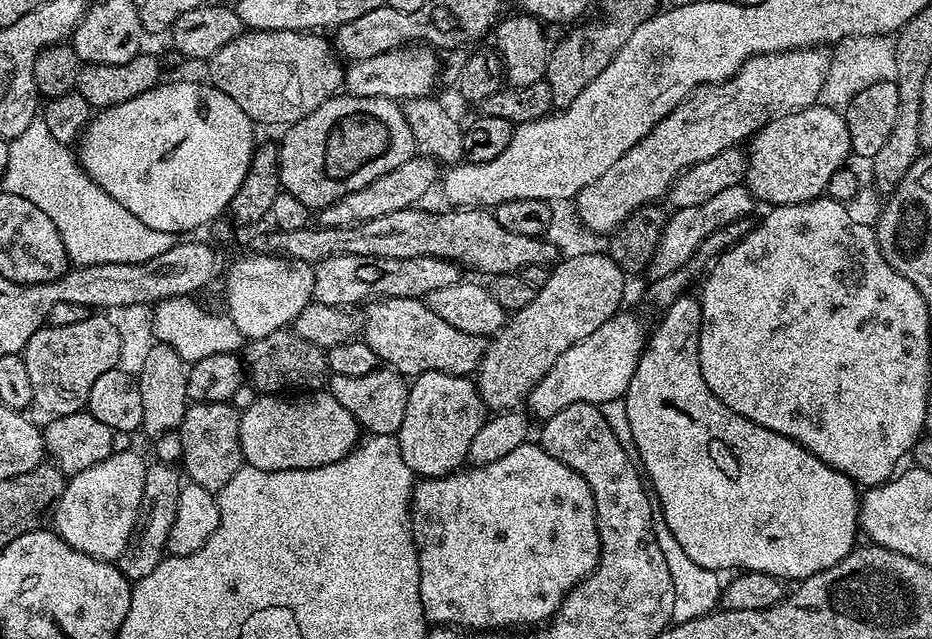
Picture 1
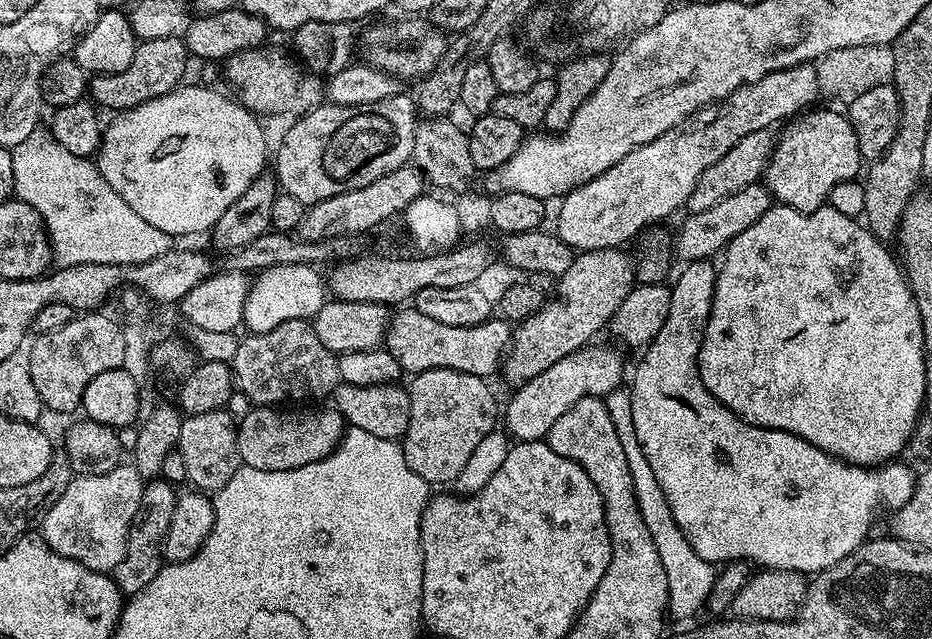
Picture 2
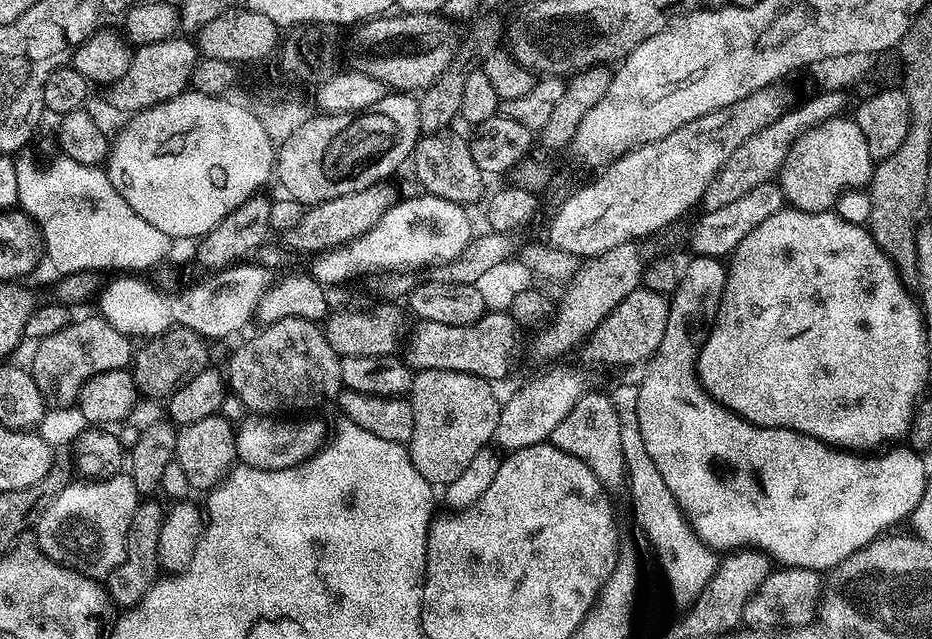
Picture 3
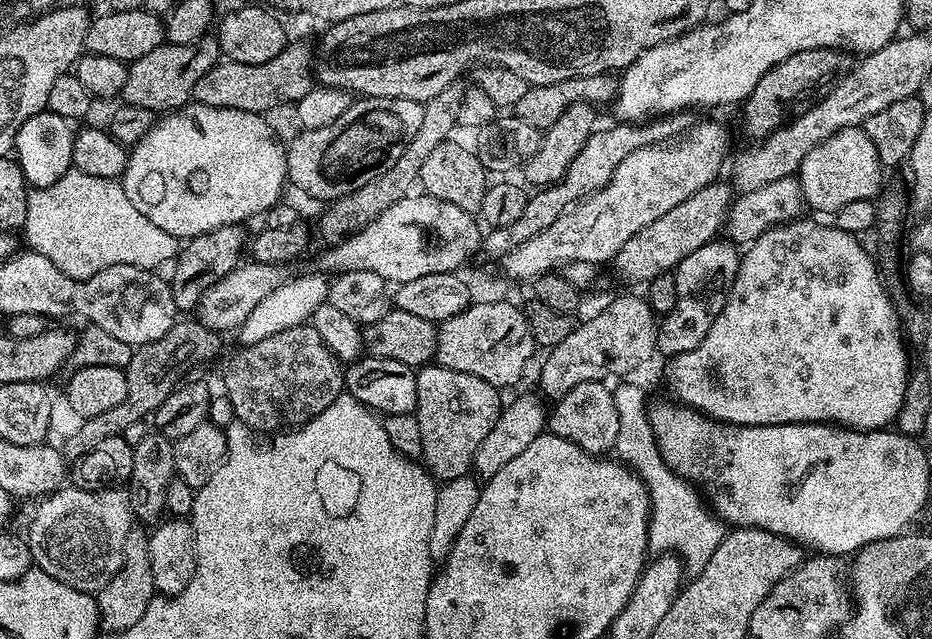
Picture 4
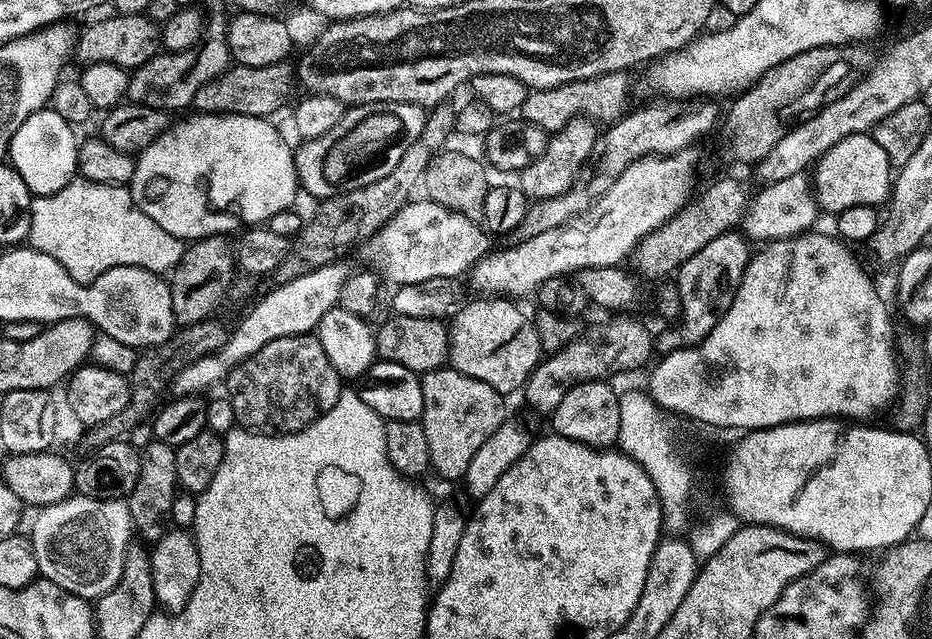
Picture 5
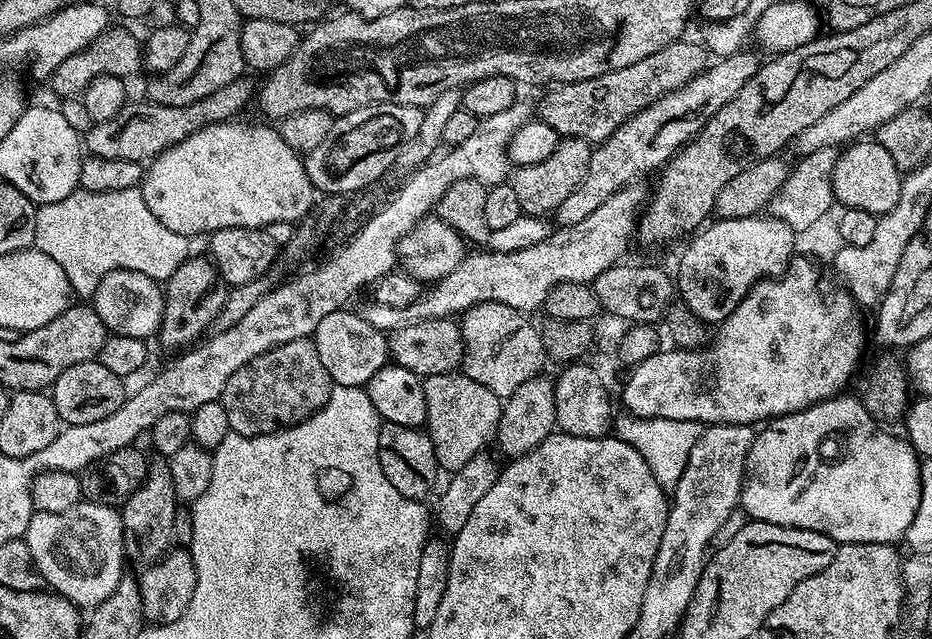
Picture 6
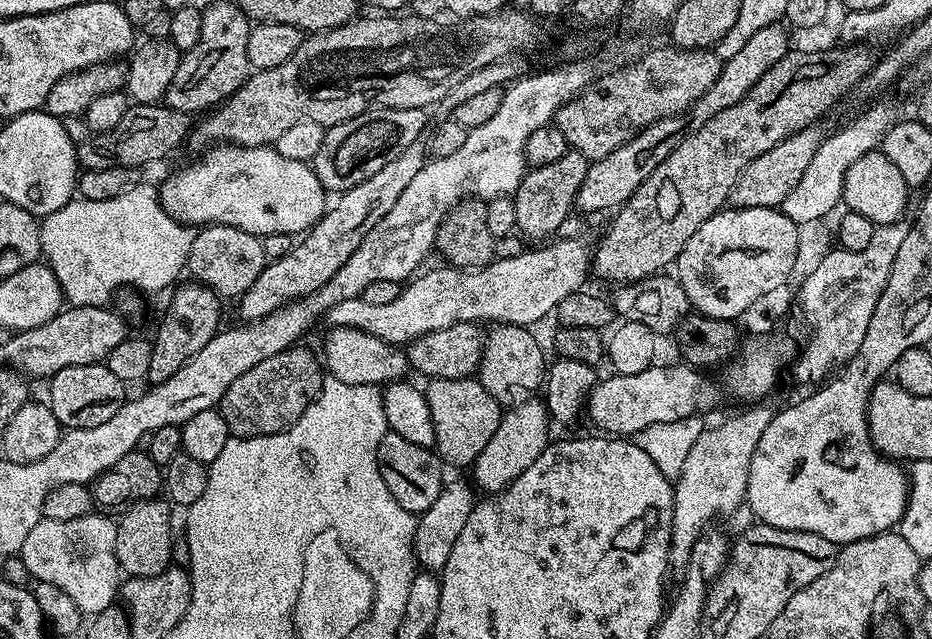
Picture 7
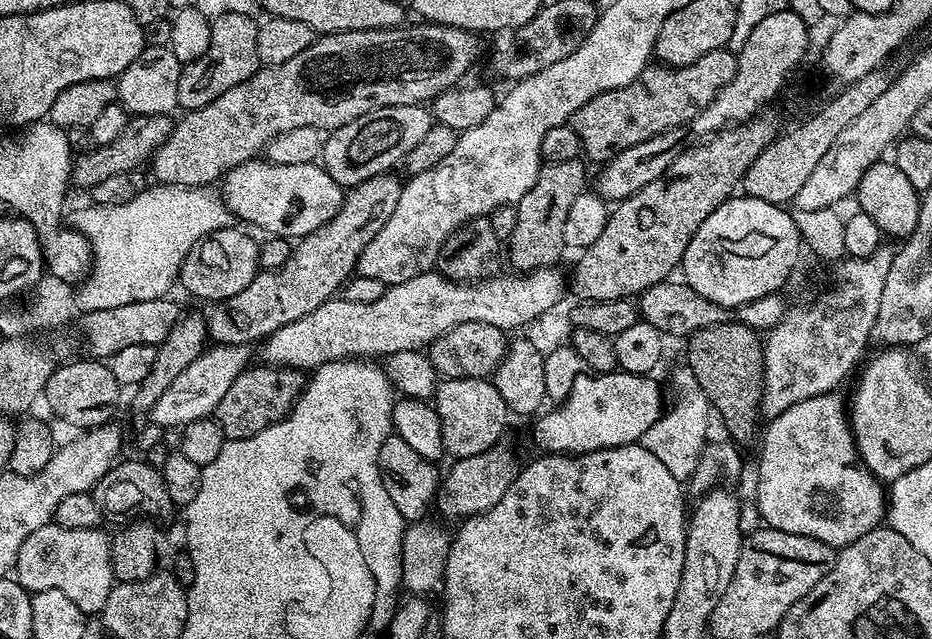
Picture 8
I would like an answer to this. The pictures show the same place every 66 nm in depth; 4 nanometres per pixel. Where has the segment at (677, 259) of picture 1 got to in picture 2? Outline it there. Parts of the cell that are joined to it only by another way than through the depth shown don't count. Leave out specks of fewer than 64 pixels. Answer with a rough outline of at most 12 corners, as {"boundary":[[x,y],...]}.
{"boundary":[[757,182],[685,215],[674,236],[687,262],[715,257],[772,207]]}

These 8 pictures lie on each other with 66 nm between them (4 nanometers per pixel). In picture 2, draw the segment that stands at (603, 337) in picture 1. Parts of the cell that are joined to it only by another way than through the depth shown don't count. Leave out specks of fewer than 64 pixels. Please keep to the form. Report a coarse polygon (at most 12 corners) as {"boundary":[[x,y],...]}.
{"boundary":[[585,346],[519,385],[503,409],[513,441],[544,440],[587,396],[621,387],[624,364]]}

